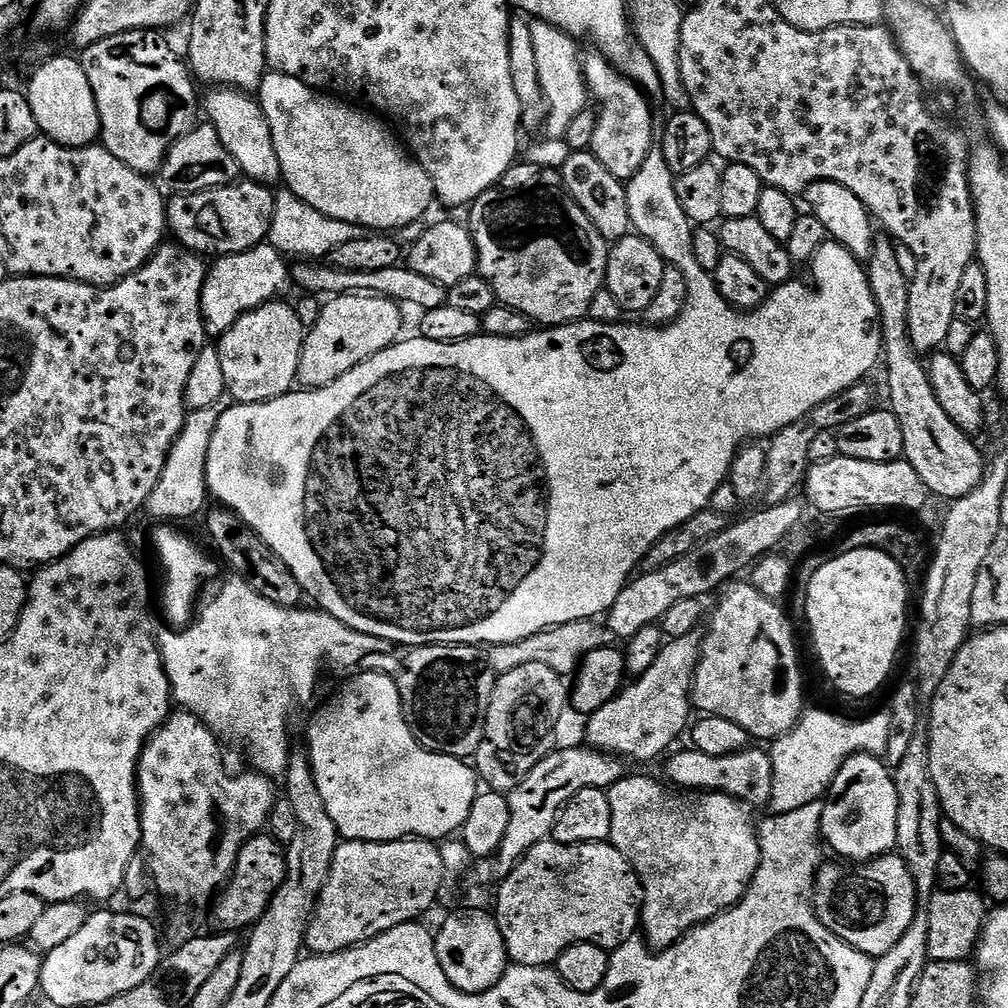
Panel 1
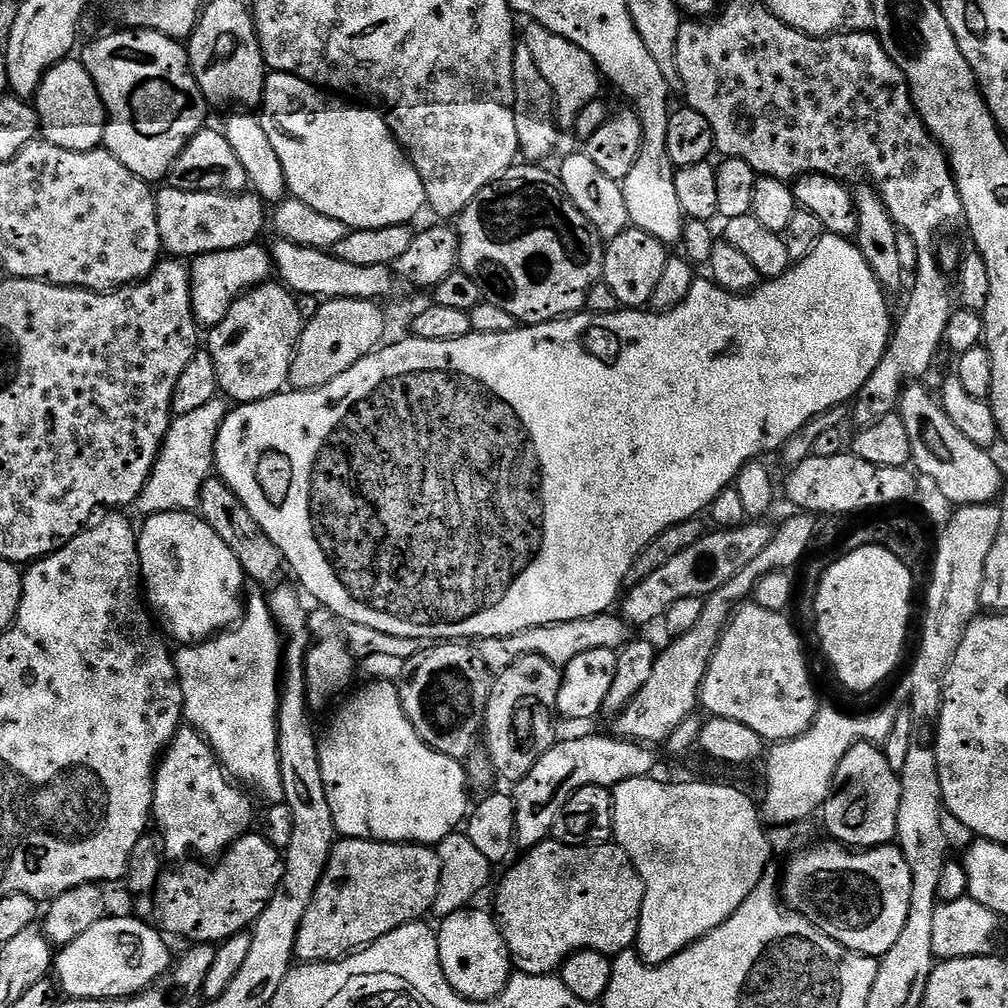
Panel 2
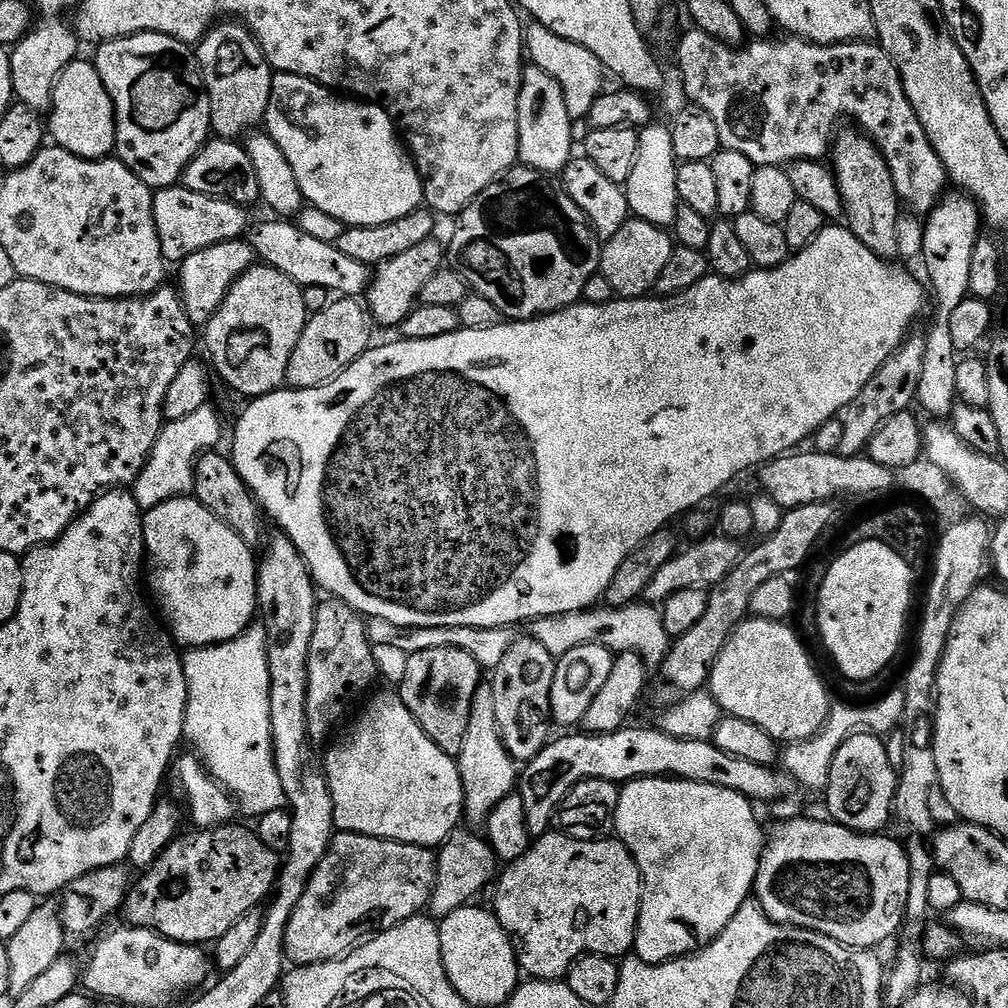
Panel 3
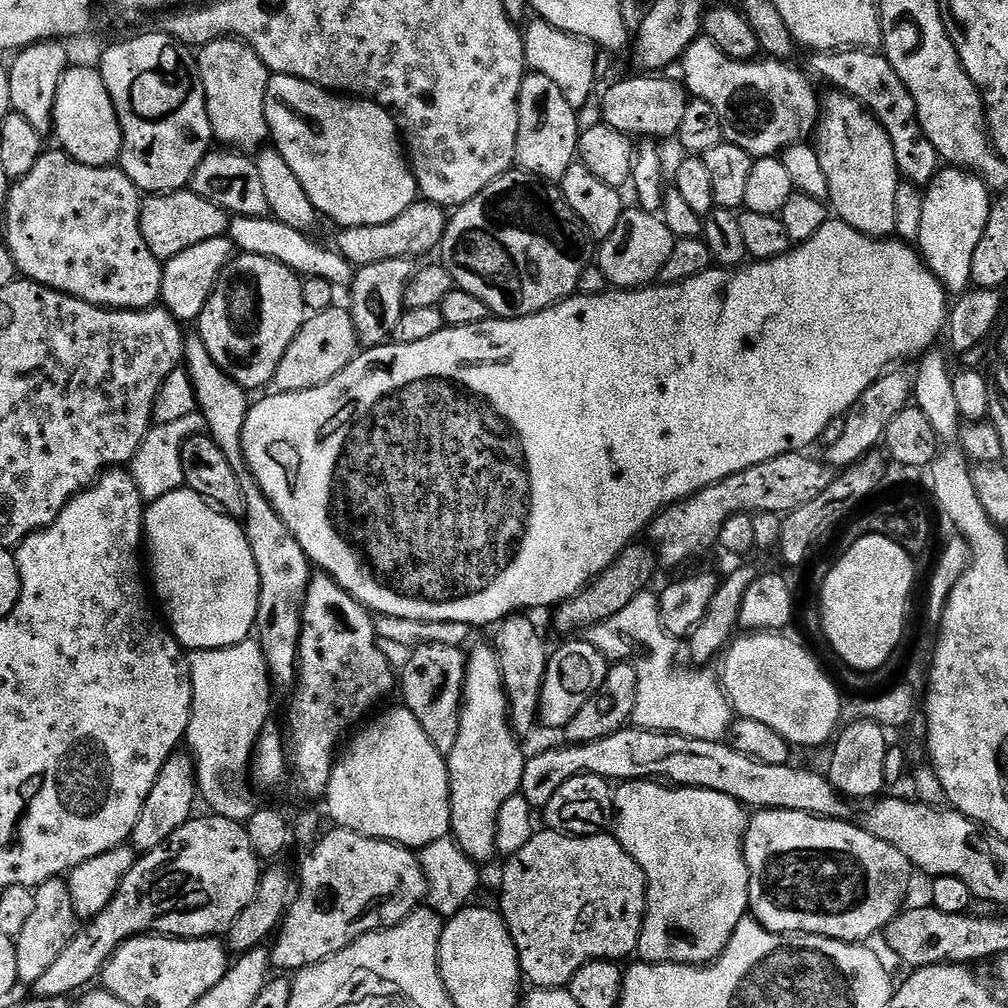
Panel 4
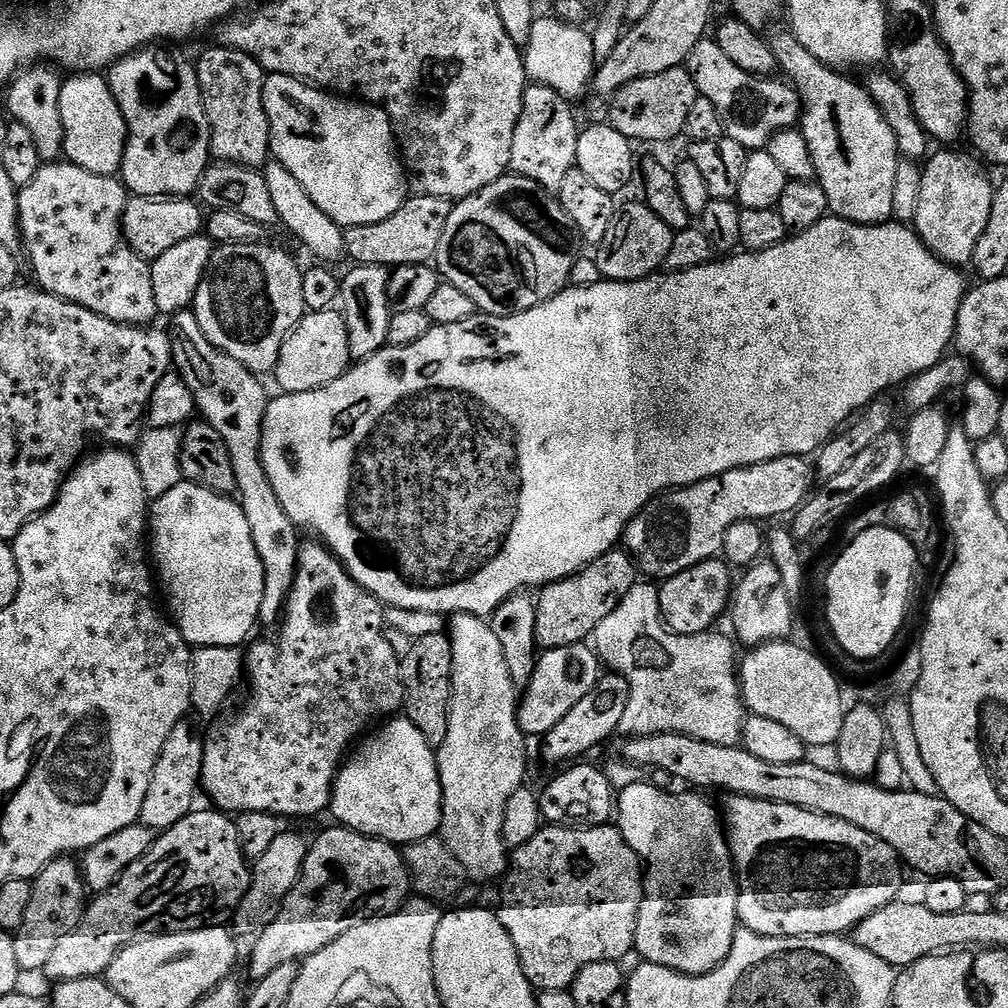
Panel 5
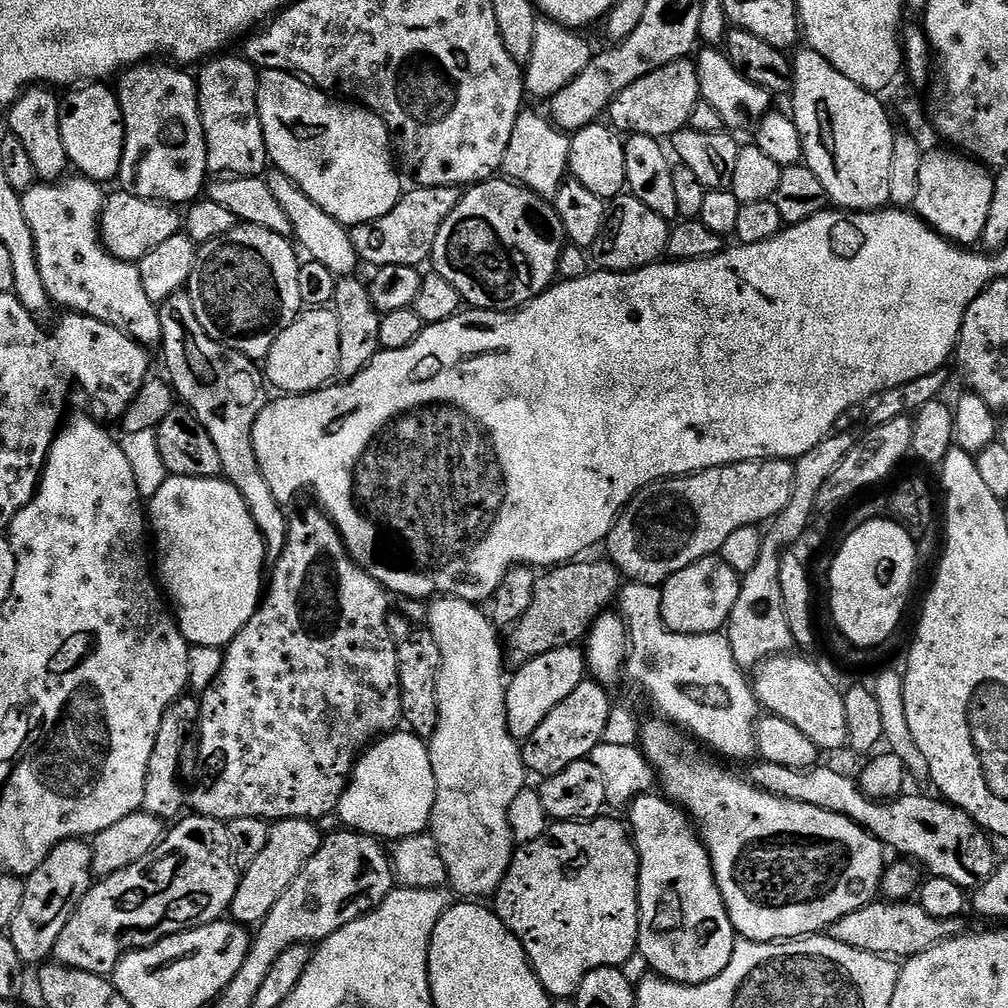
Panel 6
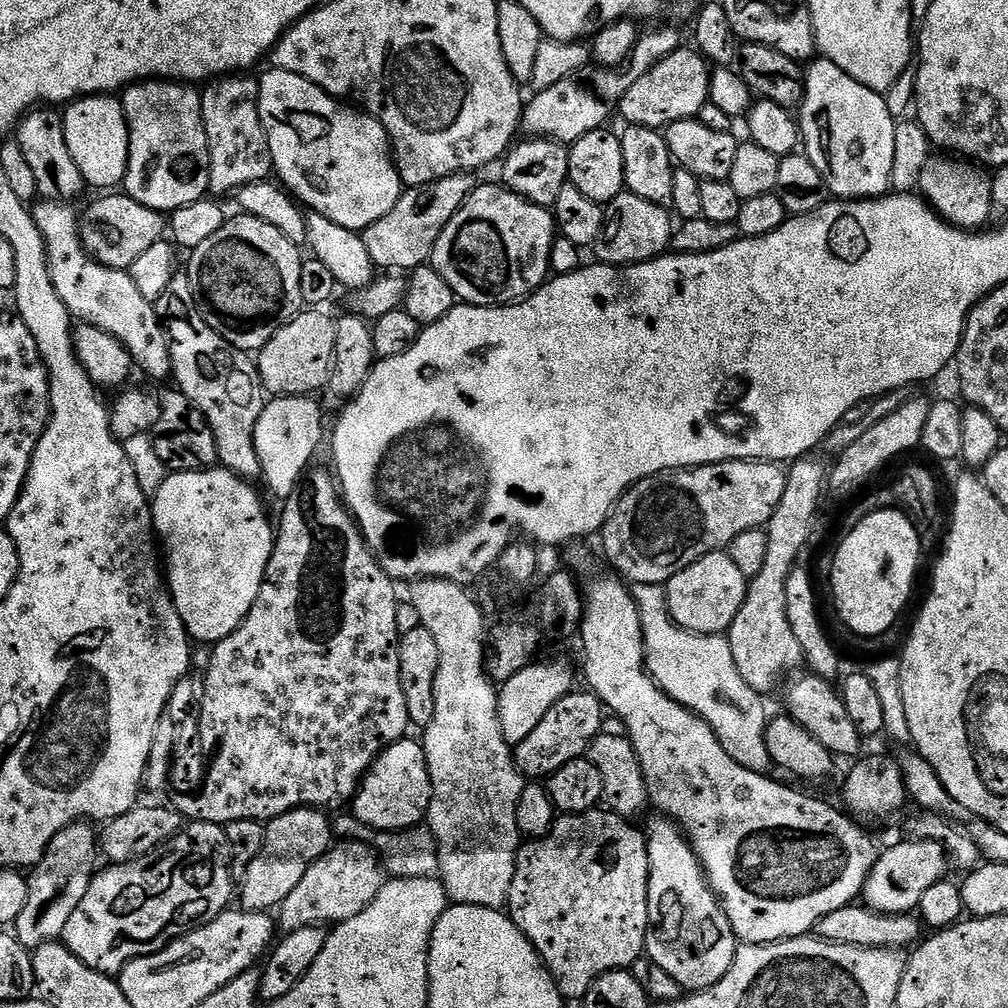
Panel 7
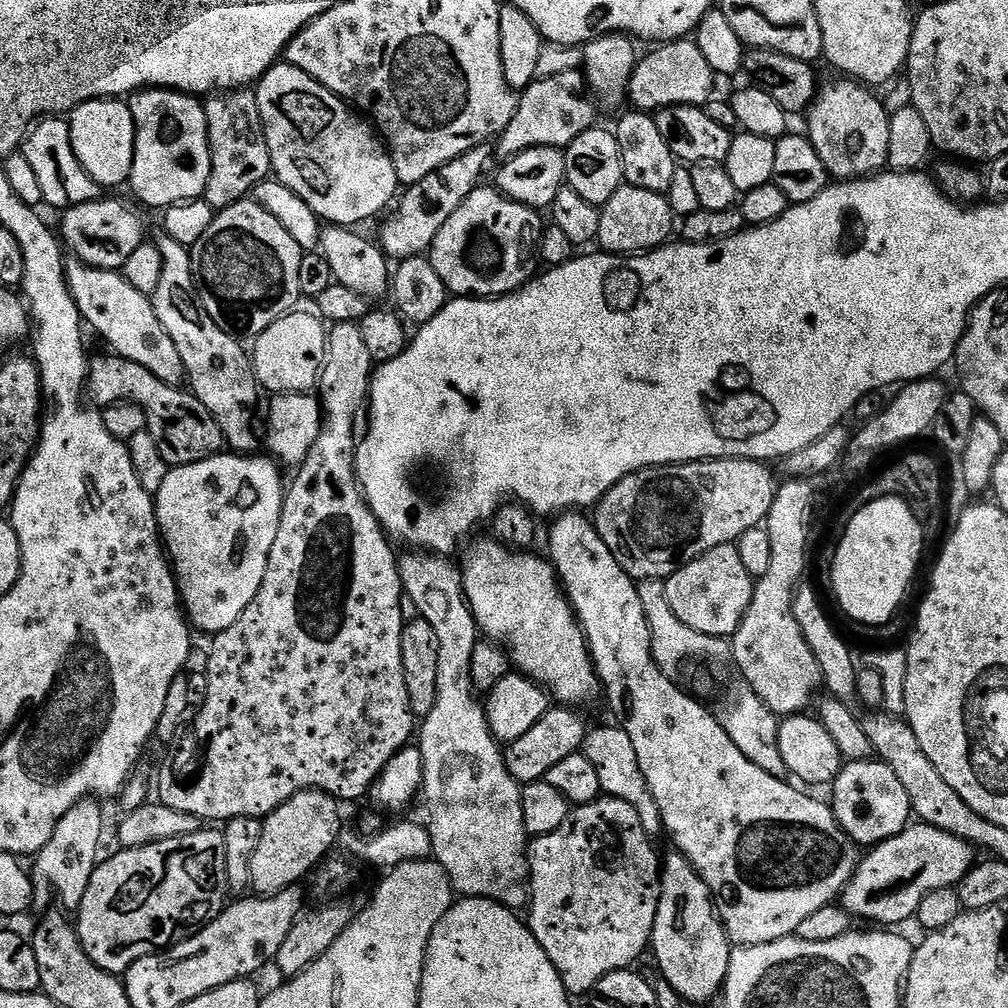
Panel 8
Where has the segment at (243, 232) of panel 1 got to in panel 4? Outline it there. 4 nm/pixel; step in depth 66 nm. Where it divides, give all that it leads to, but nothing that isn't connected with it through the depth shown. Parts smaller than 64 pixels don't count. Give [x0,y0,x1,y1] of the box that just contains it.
[140,190,229,262]

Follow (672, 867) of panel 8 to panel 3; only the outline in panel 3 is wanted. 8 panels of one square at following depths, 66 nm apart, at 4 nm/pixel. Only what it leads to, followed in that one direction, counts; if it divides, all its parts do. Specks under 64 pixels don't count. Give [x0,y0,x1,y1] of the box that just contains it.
[614,778,765,964]

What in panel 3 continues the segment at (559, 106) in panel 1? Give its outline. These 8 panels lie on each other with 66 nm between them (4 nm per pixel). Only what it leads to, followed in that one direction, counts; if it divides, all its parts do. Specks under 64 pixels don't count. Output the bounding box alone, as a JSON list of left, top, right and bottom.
[526,22,606,122]

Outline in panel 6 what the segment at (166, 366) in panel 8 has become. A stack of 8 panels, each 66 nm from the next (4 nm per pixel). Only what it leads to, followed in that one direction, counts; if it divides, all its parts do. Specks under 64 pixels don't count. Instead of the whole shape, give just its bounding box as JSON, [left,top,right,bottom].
[22,178,163,346]

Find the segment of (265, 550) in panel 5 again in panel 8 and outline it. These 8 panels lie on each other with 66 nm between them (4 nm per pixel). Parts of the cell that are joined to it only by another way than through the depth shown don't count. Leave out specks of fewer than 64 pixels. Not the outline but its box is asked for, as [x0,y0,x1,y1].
[150,231,262,454]

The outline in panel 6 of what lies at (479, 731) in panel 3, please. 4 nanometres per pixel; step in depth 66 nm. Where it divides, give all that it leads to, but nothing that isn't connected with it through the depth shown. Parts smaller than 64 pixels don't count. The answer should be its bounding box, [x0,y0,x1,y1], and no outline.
[426,596,526,898]

